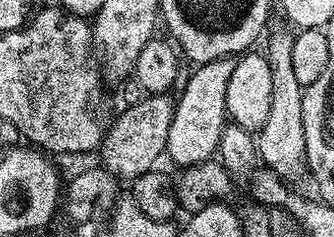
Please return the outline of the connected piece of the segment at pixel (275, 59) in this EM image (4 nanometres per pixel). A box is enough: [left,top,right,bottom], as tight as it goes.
[258,36,306,182]

